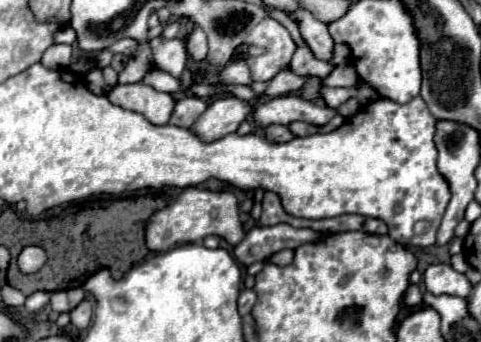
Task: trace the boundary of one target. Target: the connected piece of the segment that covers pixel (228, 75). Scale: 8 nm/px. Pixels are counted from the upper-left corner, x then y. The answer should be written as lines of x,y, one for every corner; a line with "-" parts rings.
230,61
224,69
220,69
218,81
222,85
250,85
252,83
248,65
242,61

